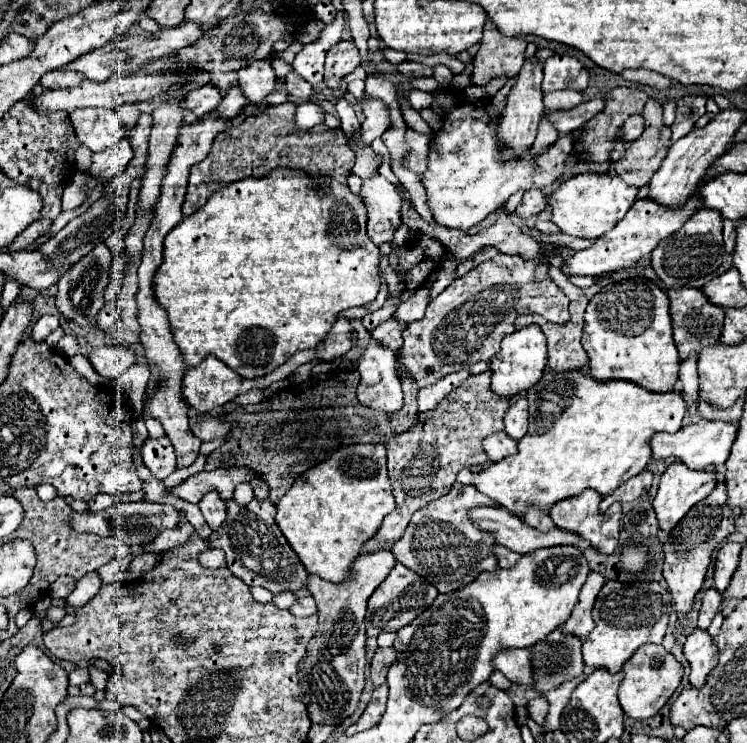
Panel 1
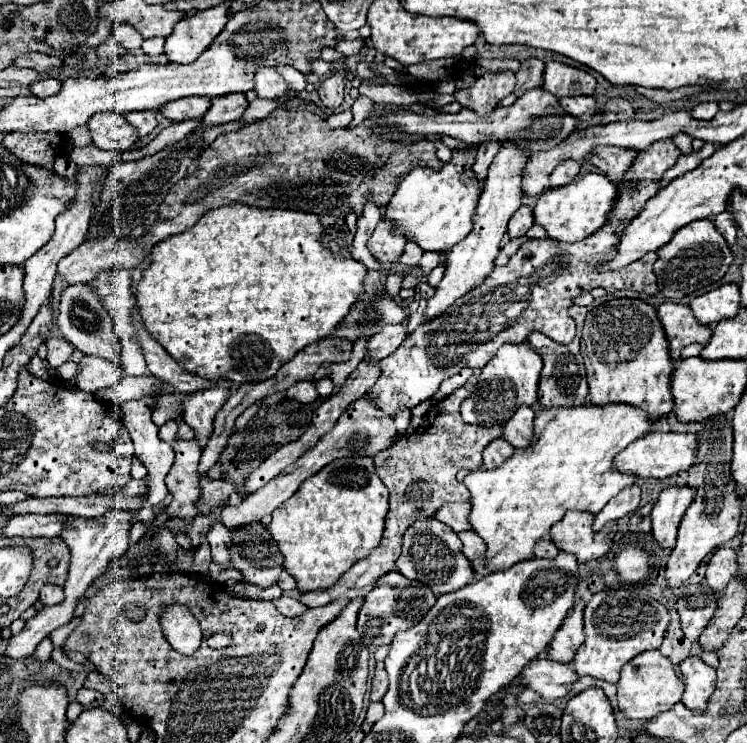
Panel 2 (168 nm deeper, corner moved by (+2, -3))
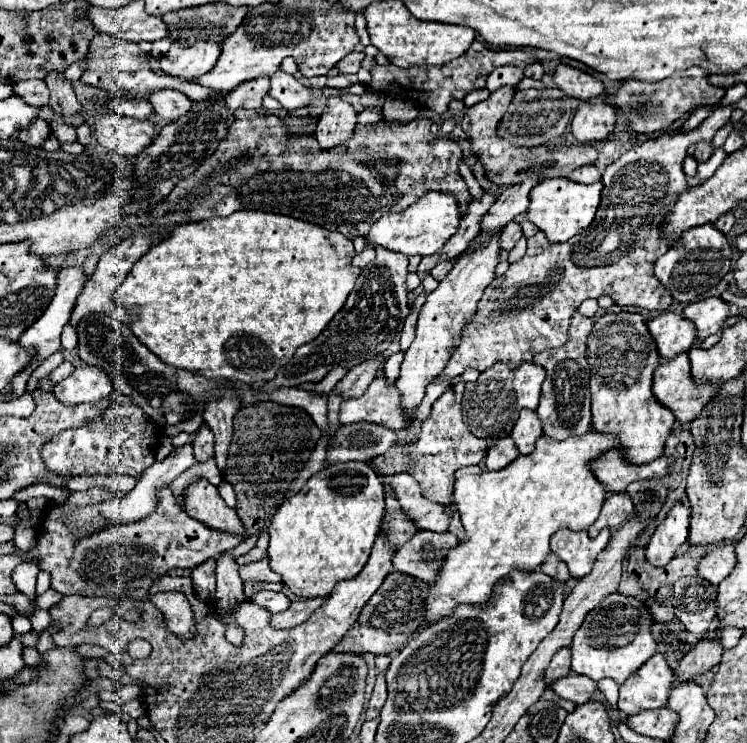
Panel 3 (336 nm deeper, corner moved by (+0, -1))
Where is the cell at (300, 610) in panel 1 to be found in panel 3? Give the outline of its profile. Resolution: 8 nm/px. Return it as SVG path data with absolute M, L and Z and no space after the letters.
M262 590L262 592L254 594L250 600L256 602L256 604L260 604L262 608L266 608L266 610L270 610L270 612L282 612L282 610L286 610L286 608L290 606L290 600L288 600L286 594L282 594L282 592Z

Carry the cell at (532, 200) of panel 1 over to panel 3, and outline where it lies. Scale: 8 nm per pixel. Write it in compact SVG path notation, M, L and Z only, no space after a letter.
M514 220L514 222L508 222L508 226L502 230L502 236L500 236L500 246L504 250L512 250L514 244L522 238L522 228L520 224Z

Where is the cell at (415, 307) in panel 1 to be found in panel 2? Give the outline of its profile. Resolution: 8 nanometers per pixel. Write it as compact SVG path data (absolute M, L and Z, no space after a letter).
M404 322L392 324L368 340L366 358L372 362L380 362L386 356L390 356L404 340L406 340L406 324Z

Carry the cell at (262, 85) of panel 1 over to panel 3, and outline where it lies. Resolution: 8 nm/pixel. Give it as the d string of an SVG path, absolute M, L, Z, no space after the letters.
M278 70L270 76L270 92L268 94L272 98L276 98L282 104L282 108L286 108L288 112L308 106L312 102L310 90L306 86L302 86L292 74L282 72L282 70Z

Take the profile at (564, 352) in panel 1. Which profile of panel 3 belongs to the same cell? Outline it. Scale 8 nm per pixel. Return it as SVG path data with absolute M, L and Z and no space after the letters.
M580 312L572 314L574 322L574 338L570 340L570 360L552 360L550 352L542 352L534 356L534 364L544 366L546 380L542 384L540 404L536 414L542 422L544 434L554 440L564 440L572 434L584 434L590 426L590 368L586 362L586 338L590 336L594 320L582 316Z

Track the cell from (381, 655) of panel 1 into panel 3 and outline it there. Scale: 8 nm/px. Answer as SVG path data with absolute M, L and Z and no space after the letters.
M380 672L376 676L376 686L374 686L374 692L372 692L372 698L368 702L368 710L366 710L366 720L372 720L376 716L380 716L380 710L386 702L386 676L384 672Z

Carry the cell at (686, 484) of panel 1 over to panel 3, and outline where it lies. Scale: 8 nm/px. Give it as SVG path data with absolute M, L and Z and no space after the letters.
M674 502L646 546L646 558L652 566L664 566L674 558L676 550L688 538L688 518L690 508L684 502Z

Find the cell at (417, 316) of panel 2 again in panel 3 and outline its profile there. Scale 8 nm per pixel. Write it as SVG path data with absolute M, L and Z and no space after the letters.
M398 352L388 358L384 364L384 376L388 382L395 382L400 374L400 366L404 359L404 352Z

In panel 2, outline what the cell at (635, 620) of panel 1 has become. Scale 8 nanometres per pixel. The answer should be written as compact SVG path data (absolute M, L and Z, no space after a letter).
M616 590L596 592L584 608L586 640L574 656L576 672L580 676L602 678L606 682L616 684L624 664L628 664L634 656L646 650L660 648L668 622L670 622L668 610L656 600L652 602L642 602L638 598L620 600Z

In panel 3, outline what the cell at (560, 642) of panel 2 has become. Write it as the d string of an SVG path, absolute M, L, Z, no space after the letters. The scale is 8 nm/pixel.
M564 646L558 656L554 656L544 672L544 678L546 678L546 684L554 682L556 678L562 678L570 674L570 646Z

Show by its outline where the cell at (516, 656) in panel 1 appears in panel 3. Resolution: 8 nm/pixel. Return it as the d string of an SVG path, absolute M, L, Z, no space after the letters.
M570 674L566 678L558 678L550 684L550 688L564 700L574 704L584 704L590 700L590 694L596 692L596 682L592 678L582 678L582 674Z

